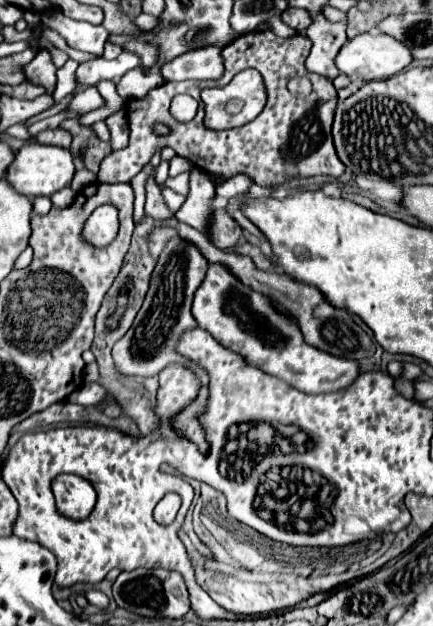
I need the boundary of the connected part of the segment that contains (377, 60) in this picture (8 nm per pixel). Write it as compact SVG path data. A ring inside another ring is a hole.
M365 32L365 34L355 36L341 48L341 52L335 58L339 72L347 74L349 78L359 78L365 82L383 80L393 74L399 74L401 70L405 70L411 64L411 60L413 60L413 56L411 56L409 48L405 48L405 44L401 44L399 40L395 40L383 32L377 32L377 34Z

